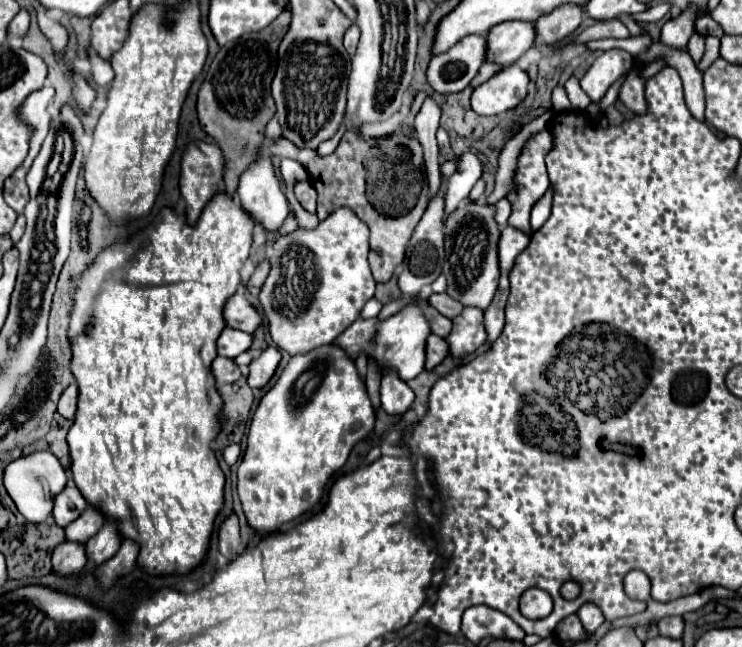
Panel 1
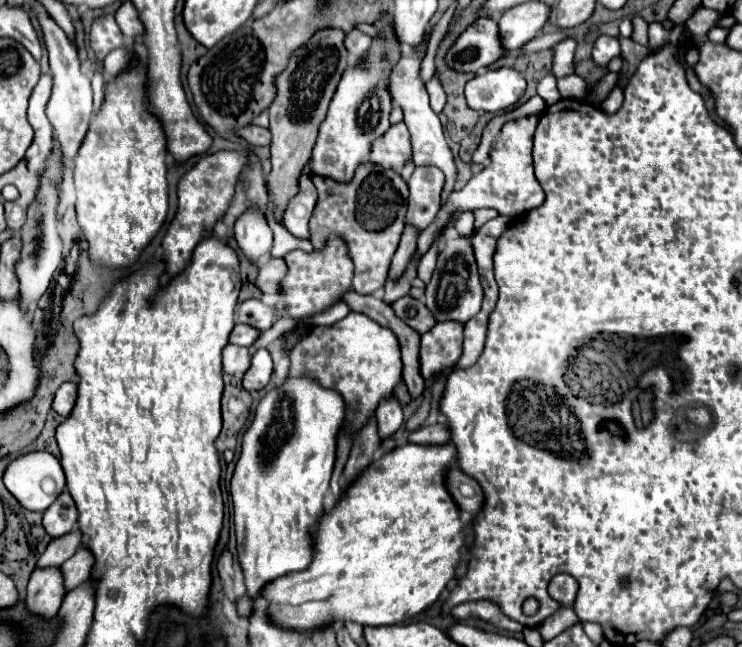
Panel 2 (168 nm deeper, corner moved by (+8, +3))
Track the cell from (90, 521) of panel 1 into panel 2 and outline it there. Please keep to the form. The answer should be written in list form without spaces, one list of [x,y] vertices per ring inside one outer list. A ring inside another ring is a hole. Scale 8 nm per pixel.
[[[74,529],[68,535],[62,535],[62,539],[52,539],[38,559],[36,567],[52,567],[52,565],[62,565],[66,559],[70,559],[76,549],[82,545],[82,531]]]

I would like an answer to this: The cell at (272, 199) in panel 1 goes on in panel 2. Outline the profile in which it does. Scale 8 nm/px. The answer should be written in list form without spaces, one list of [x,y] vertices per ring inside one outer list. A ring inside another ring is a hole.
[[[250,207],[236,219],[234,237],[238,249],[254,263],[262,261],[272,249],[272,229],[264,215],[260,215],[260,207]]]

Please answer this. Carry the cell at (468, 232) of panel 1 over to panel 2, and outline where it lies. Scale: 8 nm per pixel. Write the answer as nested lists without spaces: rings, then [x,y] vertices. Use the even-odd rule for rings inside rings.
[[[454,235],[444,243],[444,249],[438,253],[436,269],[432,273],[430,283],[426,285],[426,305],[438,321],[466,323],[480,311],[482,299],[484,299],[484,287],[472,251],[472,237]]]

